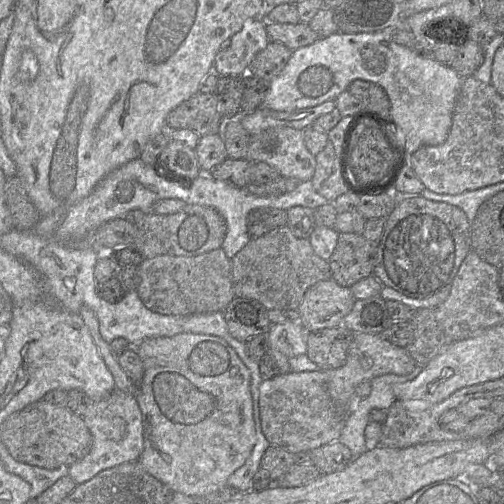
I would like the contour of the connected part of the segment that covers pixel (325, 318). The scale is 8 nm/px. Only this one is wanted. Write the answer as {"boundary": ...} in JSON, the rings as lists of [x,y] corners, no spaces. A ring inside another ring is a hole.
{"boundary":[[[331,278],[319,281],[306,291],[297,308],[300,324],[306,332],[341,326],[356,300],[350,287],[341,286]]]}

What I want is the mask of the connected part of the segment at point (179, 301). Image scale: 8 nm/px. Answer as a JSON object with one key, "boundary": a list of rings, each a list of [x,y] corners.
{"boundary":[[[223,249],[185,257],[158,255],[144,258],[139,264],[140,283],[136,289],[146,308],[173,316],[223,311],[235,297],[232,285],[232,263]]]}

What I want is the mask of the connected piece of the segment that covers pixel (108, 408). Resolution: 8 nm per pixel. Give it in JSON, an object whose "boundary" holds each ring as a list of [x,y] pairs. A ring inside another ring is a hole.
{"boundary":[[[115,389],[106,398],[92,401],[82,417],[92,436],[89,453],[69,466],[69,476],[77,485],[83,484],[101,471],[123,463],[137,461],[143,451],[143,419],[133,394]]]}

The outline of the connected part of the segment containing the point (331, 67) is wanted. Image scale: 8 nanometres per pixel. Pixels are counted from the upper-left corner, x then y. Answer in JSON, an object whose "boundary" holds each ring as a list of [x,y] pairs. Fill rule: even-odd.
{"boundary":[[[385,28],[376,32],[336,32],[293,50],[282,71],[270,80],[260,107],[286,111],[316,106],[335,99],[354,80],[367,80],[378,84],[387,92],[390,115],[403,130],[408,154],[422,146],[442,144],[451,128],[462,76],[451,66],[438,62],[432,56],[394,42],[392,30],[393,28]]]}

